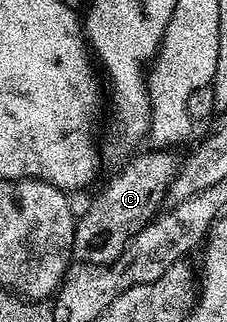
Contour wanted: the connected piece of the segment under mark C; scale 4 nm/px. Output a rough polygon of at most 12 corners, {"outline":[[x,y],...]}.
{"outline":[[134,156],[77,217],[73,259],[110,264],[163,207],[180,163]]}

